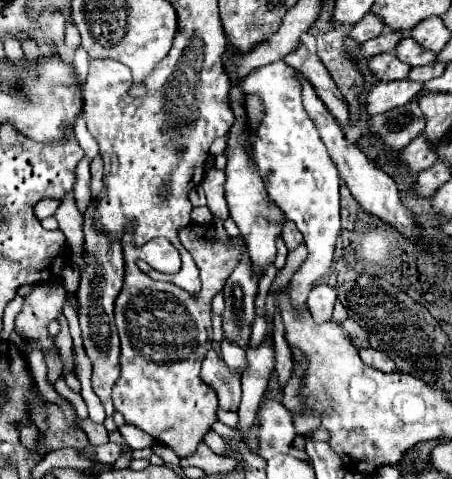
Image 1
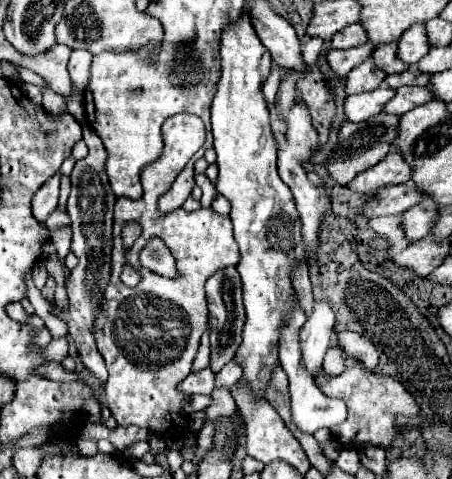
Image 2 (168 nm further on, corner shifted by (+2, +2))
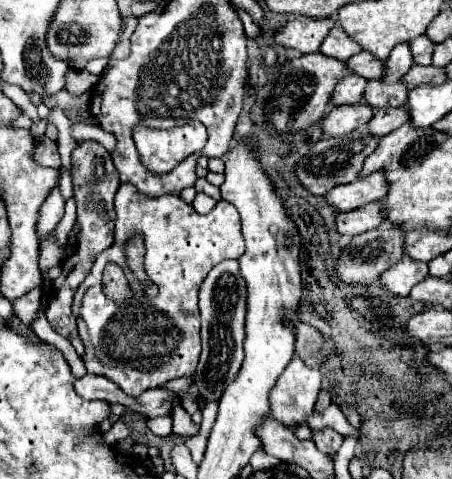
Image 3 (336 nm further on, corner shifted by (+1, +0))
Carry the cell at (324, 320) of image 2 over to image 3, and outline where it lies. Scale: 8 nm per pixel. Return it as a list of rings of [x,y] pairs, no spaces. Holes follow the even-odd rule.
[[[295,357],[271,391],[271,417],[285,427],[303,423],[315,407],[321,383],[323,373]]]

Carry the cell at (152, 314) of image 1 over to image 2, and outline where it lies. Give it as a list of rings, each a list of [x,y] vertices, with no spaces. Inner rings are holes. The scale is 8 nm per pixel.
[[[118,197],[114,207],[112,271],[102,305],[106,323],[102,329],[102,339],[98,339],[98,351],[110,373],[106,381],[106,403],[118,425],[136,425],[150,429],[156,435],[174,435],[188,425],[188,417],[182,415],[186,397],[178,393],[176,385],[190,375],[200,337],[208,327],[204,283],[220,267],[236,263],[238,245],[232,235],[230,217],[218,215],[212,207],[160,213],[156,199],[142,197],[134,201],[128,197]],[[128,221],[142,225],[142,237],[130,249],[130,265],[142,273],[138,287],[126,287],[120,281],[122,265],[126,261],[120,233]],[[154,237],[160,237],[176,258],[176,279],[164,279],[140,265],[138,253],[146,241],[152,241]],[[154,419],[160,419],[162,427],[154,427]]]

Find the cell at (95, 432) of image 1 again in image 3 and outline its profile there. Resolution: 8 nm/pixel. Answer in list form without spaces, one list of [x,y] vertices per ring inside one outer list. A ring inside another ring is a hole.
[[[39,287],[33,289],[33,291],[29,291],[29,293],[23,295],[21,299],[13,301],[13,307],[17,307],[15,311],[17,311],[19,319],[21,319],[27,327],[31,327],[33,321],[37,319],[37,315],[39,315],[39,301],[41,301],[41,289],[39,289]]]

